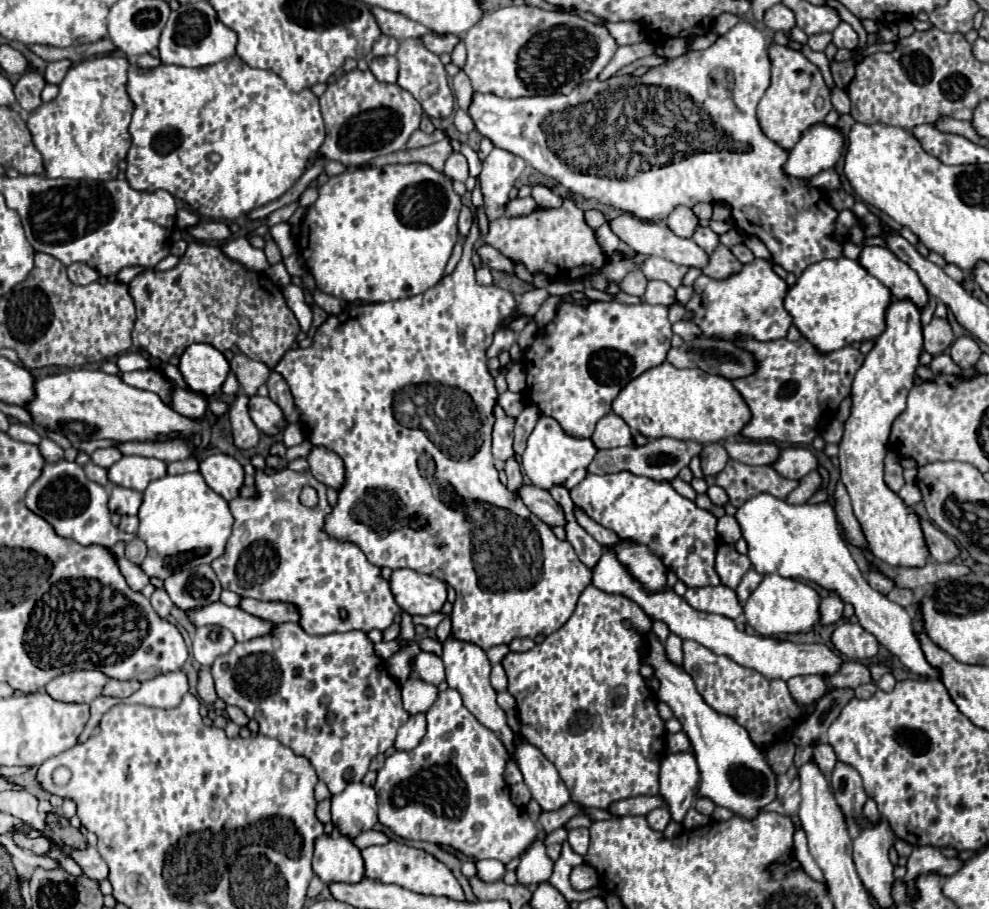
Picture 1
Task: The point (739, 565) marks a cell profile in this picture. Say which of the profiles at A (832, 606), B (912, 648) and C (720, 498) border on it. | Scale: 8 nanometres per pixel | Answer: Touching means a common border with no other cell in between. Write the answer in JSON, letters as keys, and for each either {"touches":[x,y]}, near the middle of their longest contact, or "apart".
{"A":"apart","B":{"touches":[749,560]},"C":"apart"}

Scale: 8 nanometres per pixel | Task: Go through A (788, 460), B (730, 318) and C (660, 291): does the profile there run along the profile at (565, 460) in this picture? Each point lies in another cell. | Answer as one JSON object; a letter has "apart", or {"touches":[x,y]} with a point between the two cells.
{"A":"apart","B":"apart","C":"apart"}

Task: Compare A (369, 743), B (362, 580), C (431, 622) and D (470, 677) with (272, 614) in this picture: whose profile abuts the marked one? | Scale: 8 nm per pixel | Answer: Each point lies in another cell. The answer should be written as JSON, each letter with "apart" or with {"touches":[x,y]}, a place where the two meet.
{"A":{"touches":[287,623]},"B":{"touches":[278,601]},"C":"apart","D":"apart"}

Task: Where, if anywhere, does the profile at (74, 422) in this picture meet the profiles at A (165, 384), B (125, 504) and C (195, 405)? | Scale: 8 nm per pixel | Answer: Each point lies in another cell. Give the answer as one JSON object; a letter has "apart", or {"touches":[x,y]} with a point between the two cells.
{"A":{"touches":[145,390]},"B":"apart","C":{"touches":[187,416]}}

